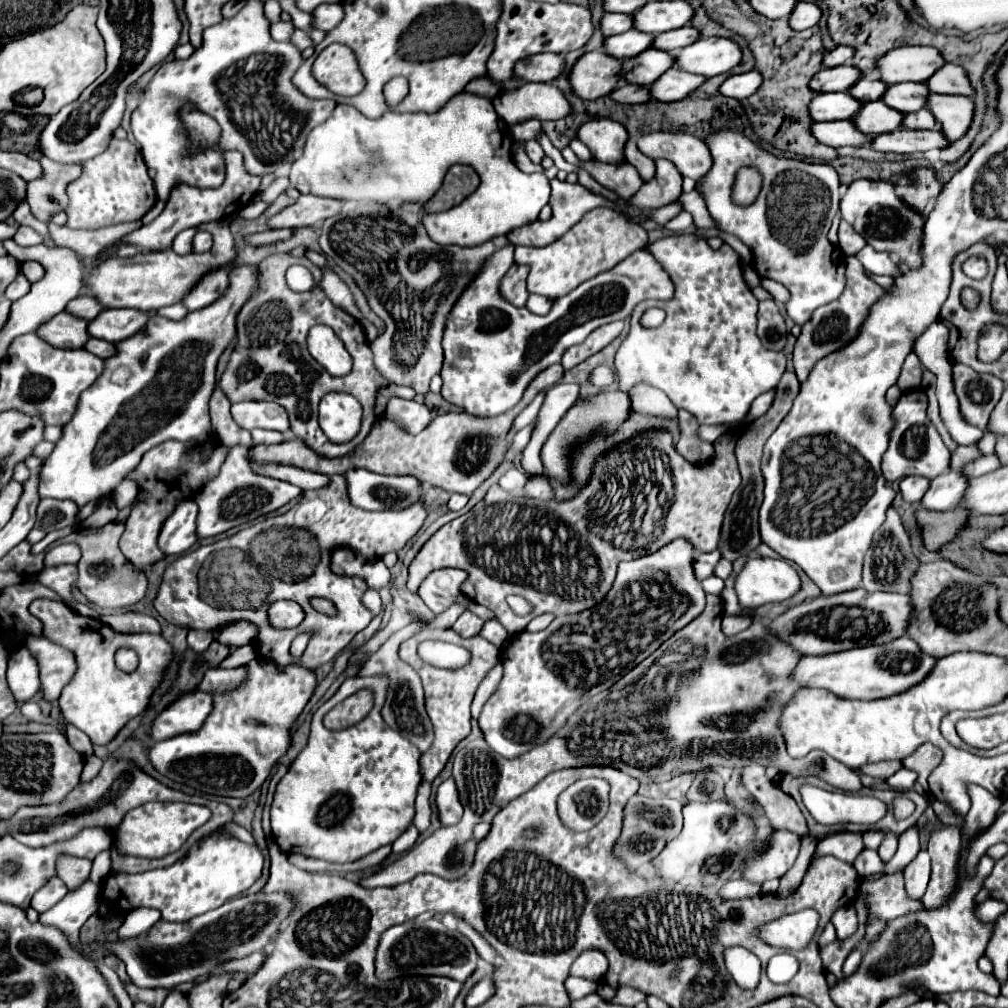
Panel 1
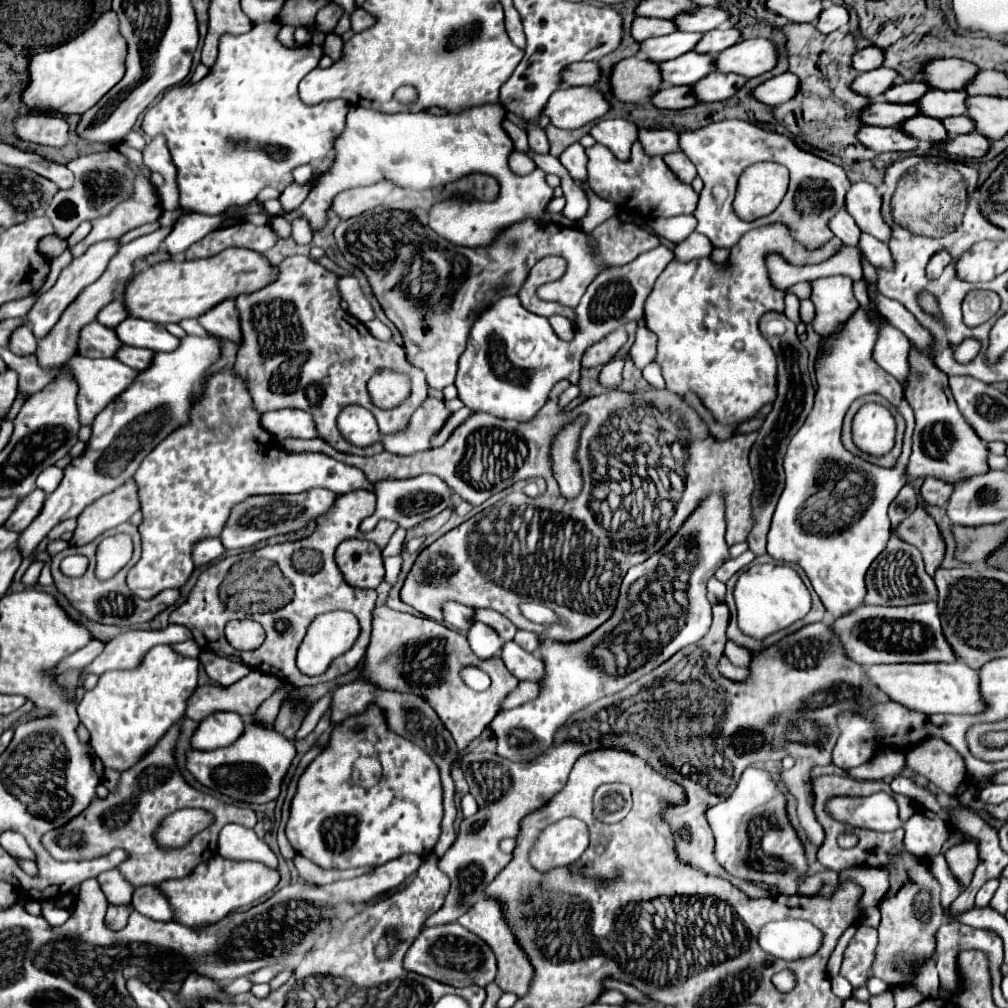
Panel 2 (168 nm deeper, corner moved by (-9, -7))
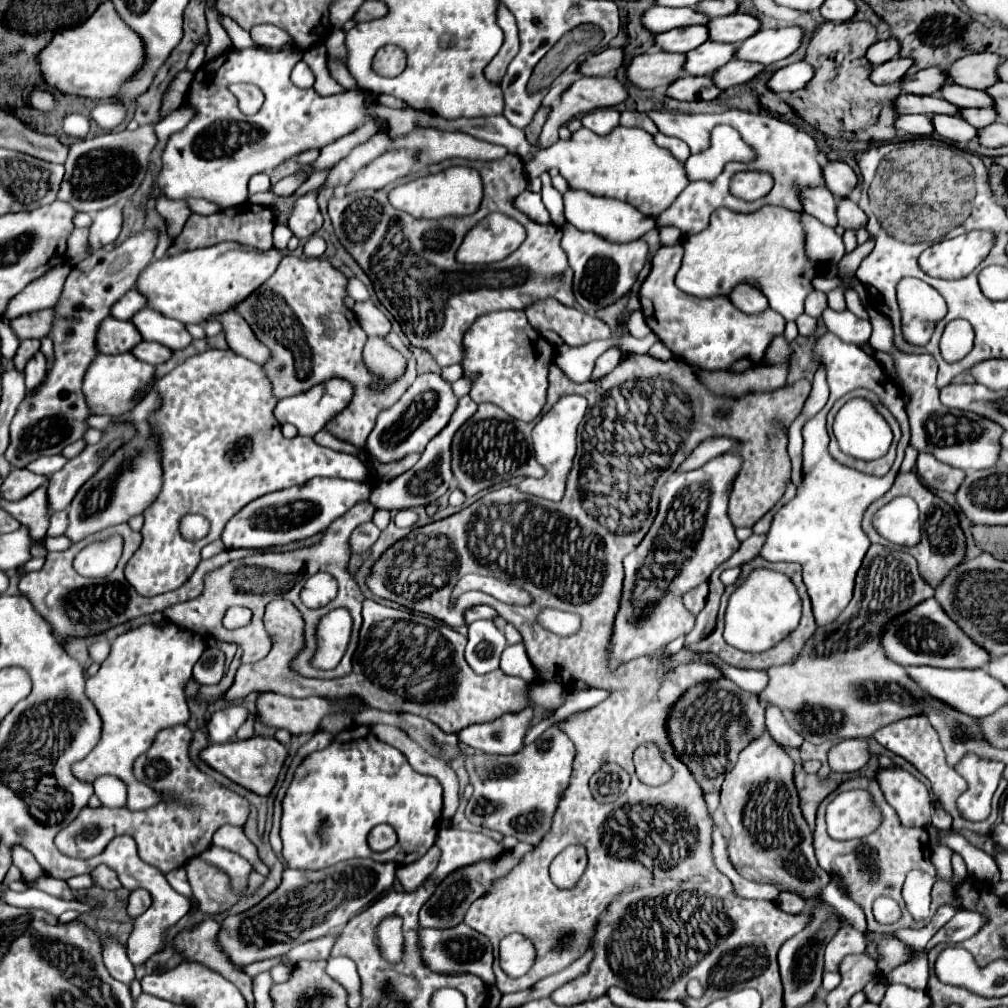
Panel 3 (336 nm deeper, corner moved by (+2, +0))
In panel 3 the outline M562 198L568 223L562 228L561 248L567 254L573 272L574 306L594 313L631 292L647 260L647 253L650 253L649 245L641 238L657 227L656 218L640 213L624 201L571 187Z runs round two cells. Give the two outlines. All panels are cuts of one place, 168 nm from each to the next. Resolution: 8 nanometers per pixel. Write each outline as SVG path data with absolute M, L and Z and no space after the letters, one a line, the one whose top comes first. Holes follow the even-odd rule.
M567 188L562 194L564 215L568 223L579 231L593 232L611 243L629 243L642 238L643 235L656 226L656 218L649 217L637 211L629 203L609 197L589 194L588 191Z
M571 223L563 225L561 248L567 254L573 272L574 306L590 313L629 295L647 260L647 253L650 253L649 245L641 238L629 243L611 243L593 232L579 231Z

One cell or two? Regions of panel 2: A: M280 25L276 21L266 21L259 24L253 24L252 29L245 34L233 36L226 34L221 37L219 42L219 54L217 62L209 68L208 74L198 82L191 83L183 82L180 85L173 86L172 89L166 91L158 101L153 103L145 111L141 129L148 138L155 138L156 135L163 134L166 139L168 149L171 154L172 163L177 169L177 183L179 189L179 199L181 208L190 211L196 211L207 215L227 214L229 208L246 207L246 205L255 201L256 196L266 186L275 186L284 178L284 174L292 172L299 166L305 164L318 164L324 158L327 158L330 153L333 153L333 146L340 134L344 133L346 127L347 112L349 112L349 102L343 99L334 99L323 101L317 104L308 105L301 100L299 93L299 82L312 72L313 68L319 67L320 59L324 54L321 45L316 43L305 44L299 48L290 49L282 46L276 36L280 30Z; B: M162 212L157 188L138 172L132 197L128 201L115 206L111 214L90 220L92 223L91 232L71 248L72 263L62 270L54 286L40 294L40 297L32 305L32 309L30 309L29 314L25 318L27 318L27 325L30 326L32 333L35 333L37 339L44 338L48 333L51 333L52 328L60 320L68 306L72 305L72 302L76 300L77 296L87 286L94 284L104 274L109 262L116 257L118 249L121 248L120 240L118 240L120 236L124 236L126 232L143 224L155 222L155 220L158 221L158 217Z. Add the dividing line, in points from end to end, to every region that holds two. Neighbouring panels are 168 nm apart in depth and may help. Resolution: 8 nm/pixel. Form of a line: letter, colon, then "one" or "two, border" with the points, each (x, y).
A: one
B: two, border (117, 239), (113, 237), (96, 241), (82, 255), (73, 258)

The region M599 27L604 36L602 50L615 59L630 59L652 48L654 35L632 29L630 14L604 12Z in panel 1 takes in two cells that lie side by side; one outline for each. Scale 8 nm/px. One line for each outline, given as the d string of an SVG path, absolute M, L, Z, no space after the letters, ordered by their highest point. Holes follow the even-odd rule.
M604 12L600 21L599 27L604 37L625 33L632 28L630 14Z
M631 28L625 33L604 37L601 49L615 59L630 59L634 55L639 55L642 51L652 48L652 40L654 40L654 35L643 34L643 32Z

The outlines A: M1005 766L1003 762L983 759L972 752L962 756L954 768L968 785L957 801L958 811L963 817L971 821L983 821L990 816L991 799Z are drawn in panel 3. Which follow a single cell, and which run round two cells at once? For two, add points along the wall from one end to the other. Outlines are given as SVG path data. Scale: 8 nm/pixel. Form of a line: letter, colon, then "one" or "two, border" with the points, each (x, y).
A: one

